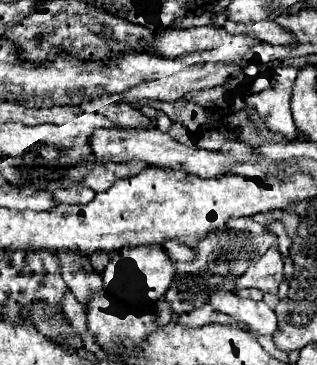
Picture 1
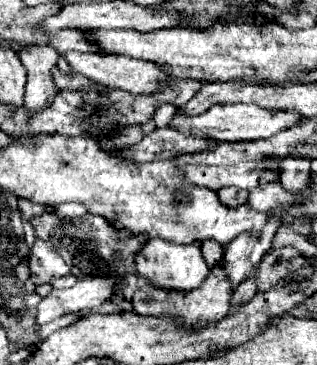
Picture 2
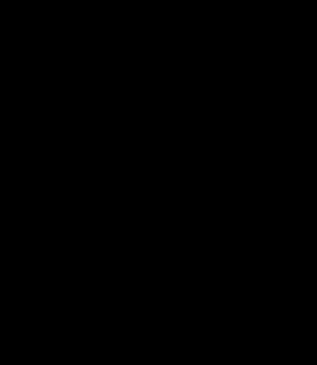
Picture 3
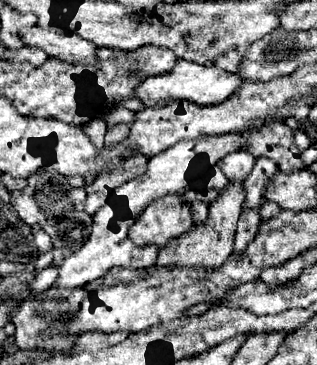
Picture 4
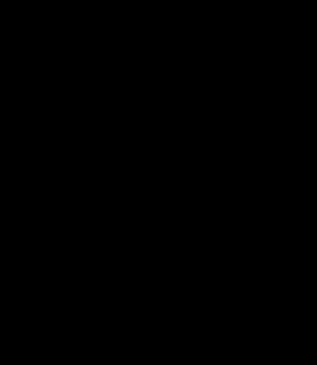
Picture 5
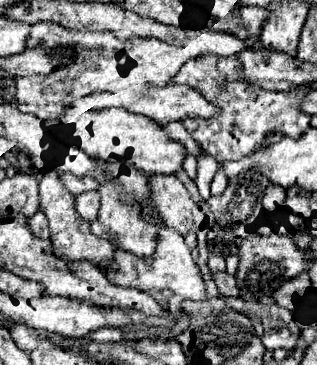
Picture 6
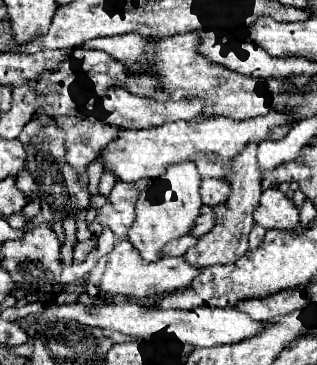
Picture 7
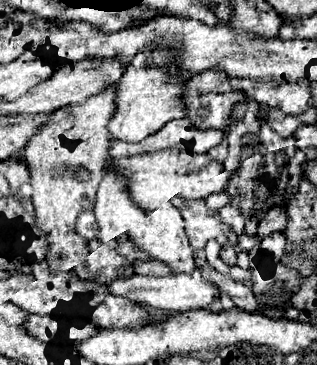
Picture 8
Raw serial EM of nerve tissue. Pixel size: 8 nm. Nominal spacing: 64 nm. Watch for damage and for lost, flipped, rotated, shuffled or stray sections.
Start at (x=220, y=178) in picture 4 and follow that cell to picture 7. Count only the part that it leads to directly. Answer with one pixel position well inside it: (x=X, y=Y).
(x=205, y=222)

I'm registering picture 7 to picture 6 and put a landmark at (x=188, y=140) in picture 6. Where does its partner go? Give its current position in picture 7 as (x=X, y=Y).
(x=116, y=143)

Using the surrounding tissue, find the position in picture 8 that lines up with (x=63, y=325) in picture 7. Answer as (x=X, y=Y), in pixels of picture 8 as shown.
(x=260, y=337)

